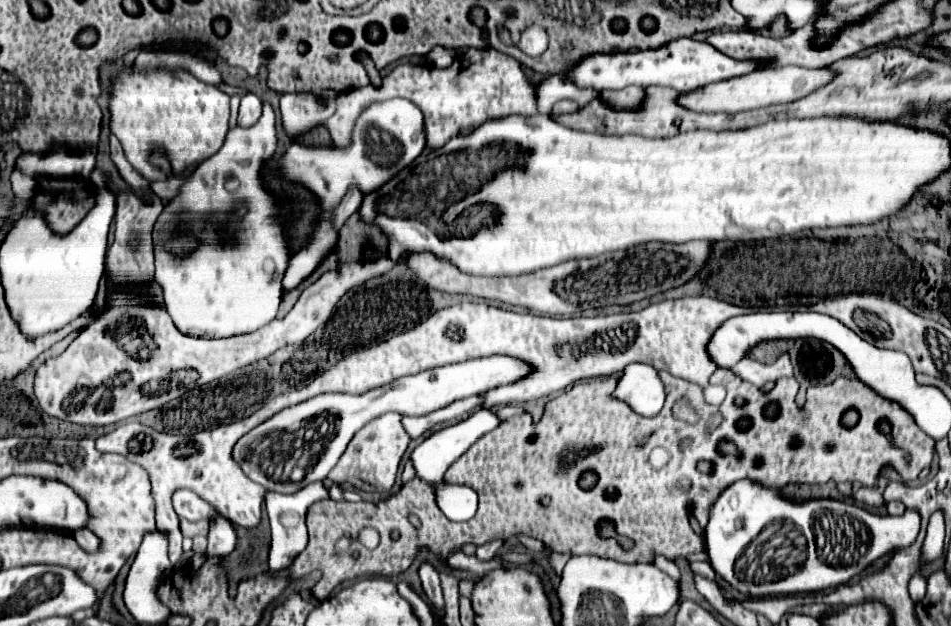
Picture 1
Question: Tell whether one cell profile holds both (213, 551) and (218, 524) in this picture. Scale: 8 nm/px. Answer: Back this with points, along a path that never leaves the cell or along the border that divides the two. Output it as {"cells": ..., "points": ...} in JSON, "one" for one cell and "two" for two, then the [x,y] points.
{"cells":"one","points":[[211,545]]}

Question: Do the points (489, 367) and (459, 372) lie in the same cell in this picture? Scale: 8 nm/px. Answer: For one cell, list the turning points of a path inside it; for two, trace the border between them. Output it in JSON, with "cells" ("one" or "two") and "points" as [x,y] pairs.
{"cells":"one","points":[[474,371]]}

